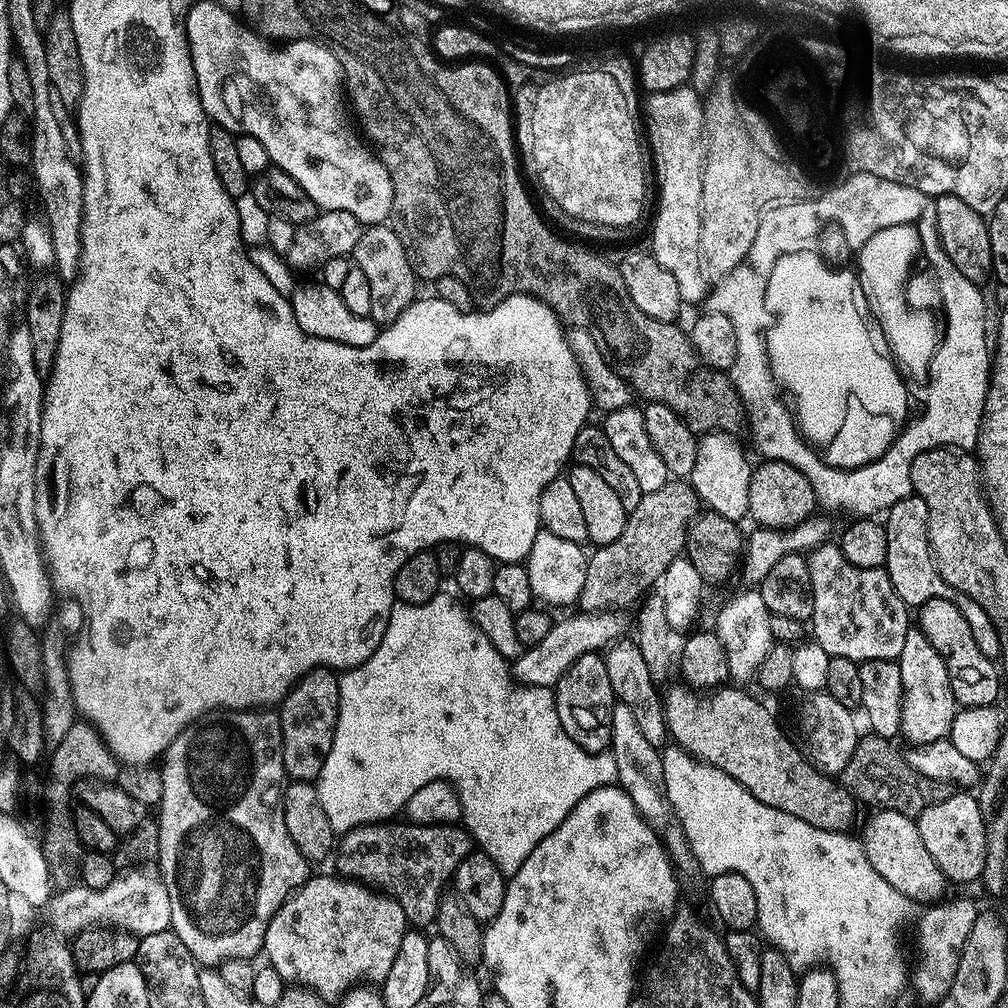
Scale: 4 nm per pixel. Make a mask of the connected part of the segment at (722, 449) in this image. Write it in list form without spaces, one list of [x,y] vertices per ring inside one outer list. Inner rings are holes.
[[[721,430],[703,433],[698,440],[698,458],[694,462],[690,483],[707,511],[717,512],[722,518],[740,522],[748,516],[753,465],[748,464],[744,448],[736,438],[733,433]]]

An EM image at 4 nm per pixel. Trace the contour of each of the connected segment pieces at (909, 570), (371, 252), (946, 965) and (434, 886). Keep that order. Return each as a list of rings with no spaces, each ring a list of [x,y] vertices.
[[[915,494],[894,502],[894,506],[889,508],[886,513],[883,526],[886,530],[884,568],[898,598],[902,598],[902,602],[912,610],[919,609],[920,605],[930,602],[934,598],[946,598],[946,602],[958,606],[962,618],[966,618],[966,622],[970,626],[970,634],[974,634],[974,642],[978,642],[978,650],[982,650],[982,654],[986,654],[986,658],[999,661],[1001,659],[1000,639],[994,622],[990,622],[990,614],[986,614],[986,610],[982,610],[982,606],[978,606],[978,602],[974,602],[974,598],[962,594],[962,590],[954,590],[954,586],[946,583],[942,574],[938,574],[936,563],[932,561],[932,551],[928,545],[926,502],[922,502],[922,498]]]
[[[387,223],[367,225],[361,231],[350,256],[355,267],[360,268],[362,274],[366,274],[366,279],[370,281],[370,286],[374,289],[374,294],[370,298],[370,310],[372,319],[378,325],[391,324],[406,306],[417,299],[418,278],[410,266],[410,258],[406,258],[406,250],[398,234]]]
[[[952,900],[949,904],[936,902],[925,907],[916,928],[916,965],[910,968],[910,988],[924,1004],[939,1005],[958,974],[958,962],[964,949],[970,926],[974,926],[978,905],[972,900]]]
[[[411,822],[362,824],[343,833],[334,848],[335,871],[345,880],[355,880],[398,902],[409,925],[431,925],[441,896],[455,877],[462,858],[474,851],[468,829],[454,824],[414,824]]]

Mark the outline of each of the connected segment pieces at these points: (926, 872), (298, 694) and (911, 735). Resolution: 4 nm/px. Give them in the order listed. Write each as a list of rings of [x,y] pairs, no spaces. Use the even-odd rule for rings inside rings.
[[[889,808],[875,814],[877,816],[865,826],[862,835],[864,853],[870,866],[874,866],[874,870],[878,870],[878,874],[894,886],[894,890],[906,894],[906,898],[917,905],[928,906],[939,901],[943,897],[940,895],[944,892],[946,881],[934,858],[930,858],[930,850],[926,850],[926,845],[922,843],[916,820]]]
[[[315,668],[289,690],[278,708],[284,745],[284,771],[293,781],[315,782],[326,766],[326,754],[334,742],[334,730],[340,709],[340,676],[330,668]]]
[[[909,627],[906,642],[902,645],[902,654],[899,658],[902,670],[902,698],[900,699],[900,736],[908,739],[912,746],[929,744],[945,739],[952,731],[952,723],[958,711],[954,698],[954,690],[950,690],[950,674],[946,670],[946,662],[942,662],[942,654],[930,646],[930,638],[920,632],[919,627]]]

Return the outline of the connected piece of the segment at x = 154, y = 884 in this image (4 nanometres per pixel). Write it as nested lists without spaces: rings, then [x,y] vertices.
[[[132,868],[119,873],[110,886],[102,890],[91,890],[81,884],[72,885],[71,888],[63,888],[49,897],[45,904],[44,914],[55,933],[66,938],[74,938],[90,928],[114,928],[117,931],[129,932],[136,937],[149,936],[150,934],[162,933],[171,927],[170,896],[161,877],[150,875],[148,871]]]

